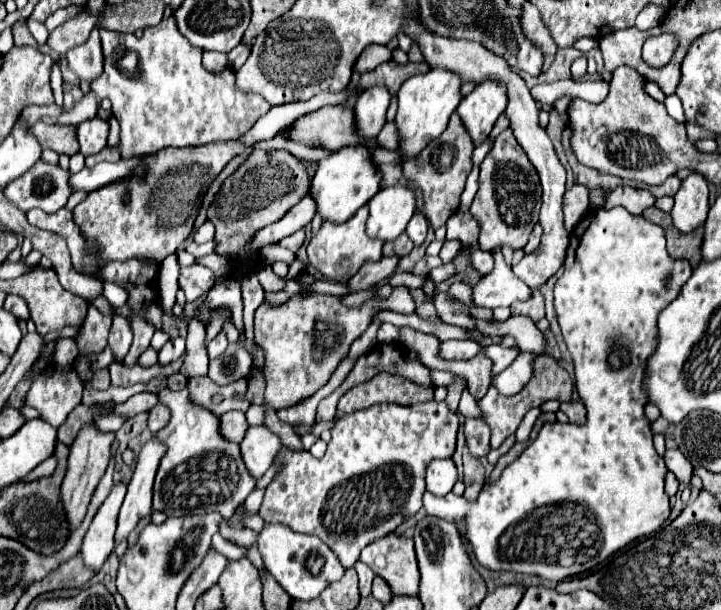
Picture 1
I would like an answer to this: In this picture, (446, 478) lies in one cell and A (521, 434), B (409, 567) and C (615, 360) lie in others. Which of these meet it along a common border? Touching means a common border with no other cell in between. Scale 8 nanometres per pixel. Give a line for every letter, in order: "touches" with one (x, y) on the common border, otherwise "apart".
A: apart
B: apart
C: touches (438, 495)

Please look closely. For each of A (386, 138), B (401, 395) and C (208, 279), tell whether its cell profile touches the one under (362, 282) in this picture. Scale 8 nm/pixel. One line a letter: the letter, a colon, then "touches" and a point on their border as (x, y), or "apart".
A: apart
B: apart
C: apart

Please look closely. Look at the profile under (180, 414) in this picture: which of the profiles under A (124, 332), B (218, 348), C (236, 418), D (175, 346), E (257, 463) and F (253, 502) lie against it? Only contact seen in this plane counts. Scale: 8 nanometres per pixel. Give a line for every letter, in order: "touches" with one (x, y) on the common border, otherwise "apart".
A: apart
B: apart
C: touches (223, 435)
D: apart
E: touches (244, 463)
F: touches (246, 497)

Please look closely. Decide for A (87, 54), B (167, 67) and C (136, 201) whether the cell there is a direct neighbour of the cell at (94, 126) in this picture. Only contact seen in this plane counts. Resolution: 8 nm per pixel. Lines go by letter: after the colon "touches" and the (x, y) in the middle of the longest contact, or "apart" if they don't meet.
A: apart
B: touches (85, 120)
C: apart

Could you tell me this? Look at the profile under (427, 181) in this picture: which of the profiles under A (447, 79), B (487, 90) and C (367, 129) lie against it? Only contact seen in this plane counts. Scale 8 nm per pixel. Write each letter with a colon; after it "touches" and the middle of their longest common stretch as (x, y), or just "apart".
A: touches (432, 139)
B: touches (465, 128)
C: apart

